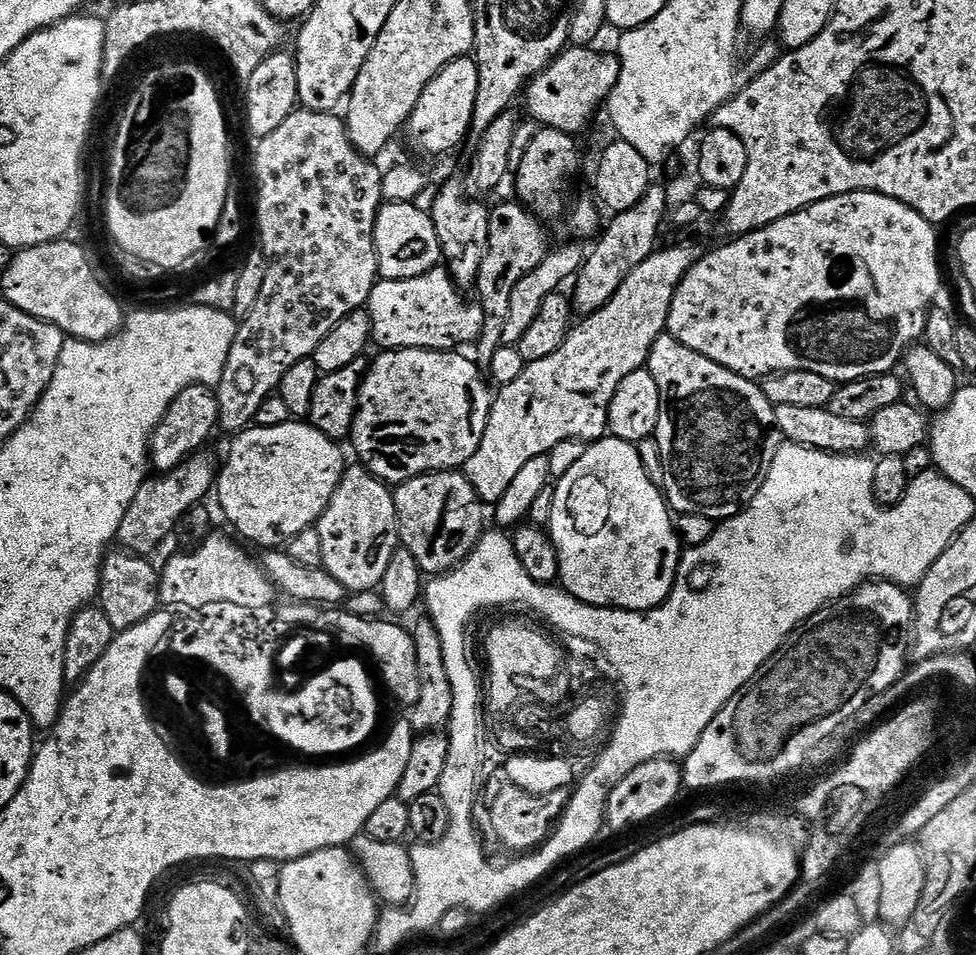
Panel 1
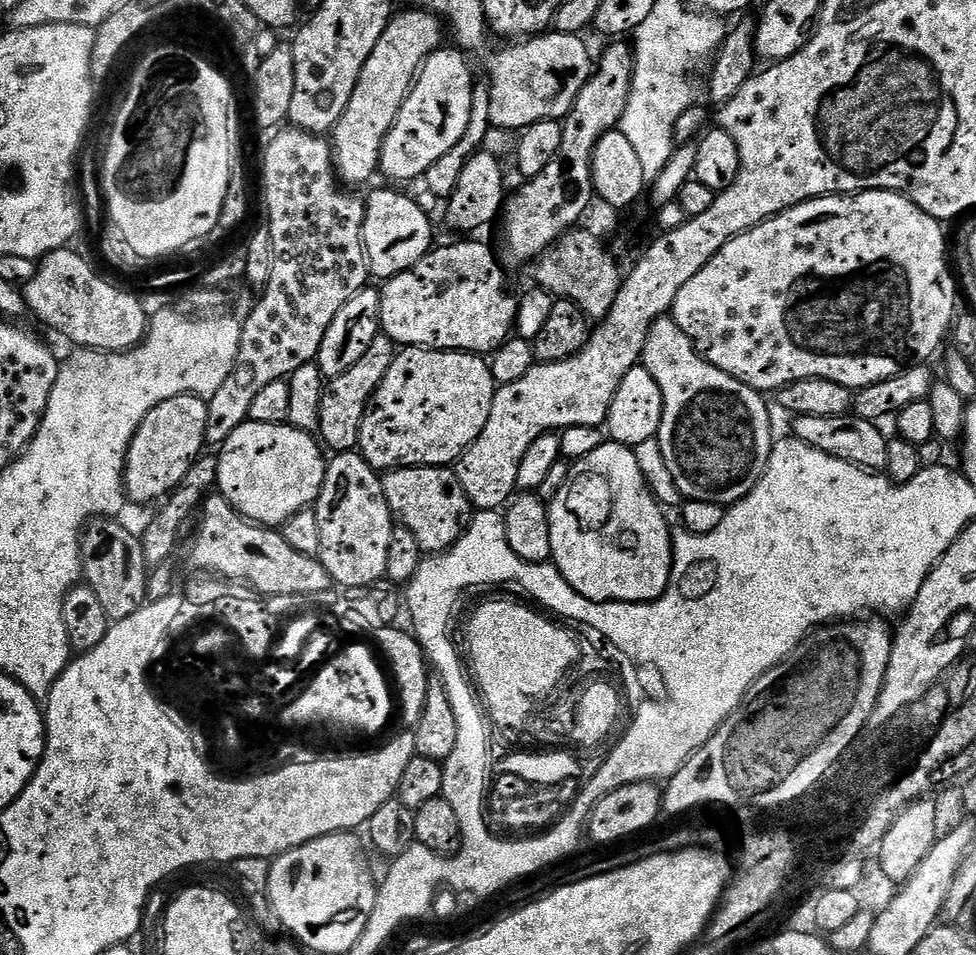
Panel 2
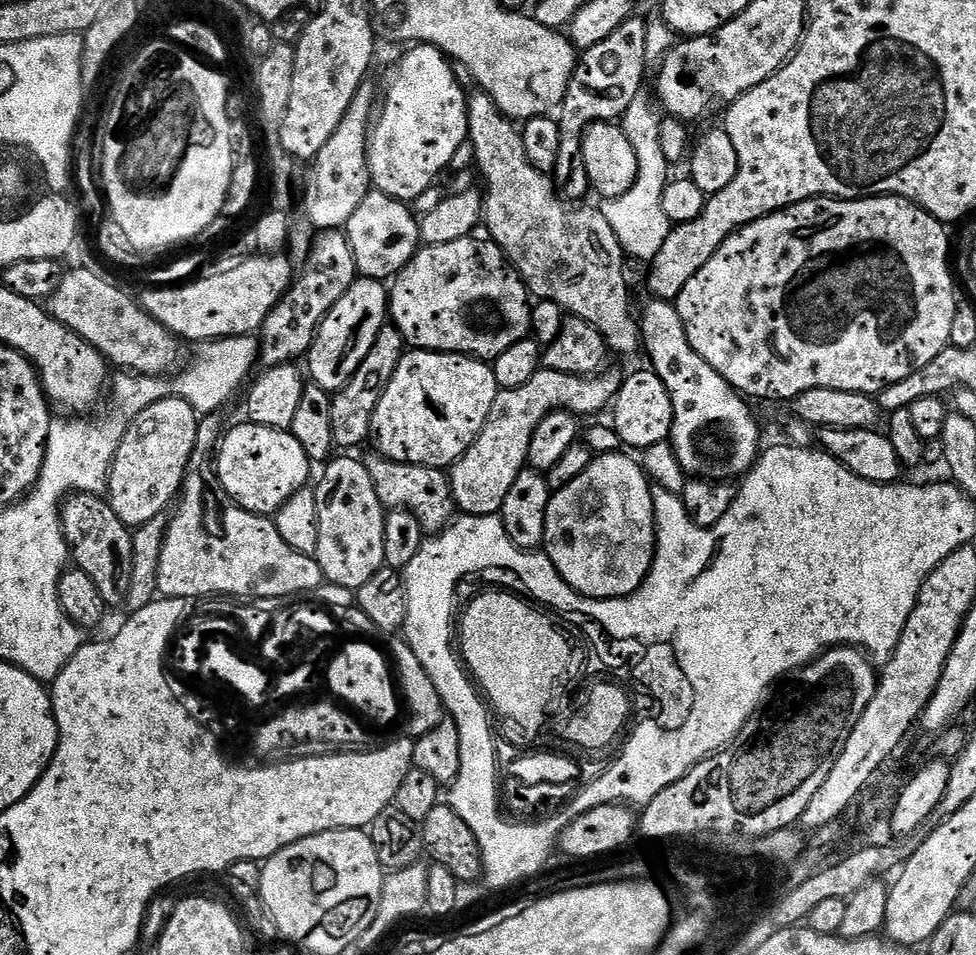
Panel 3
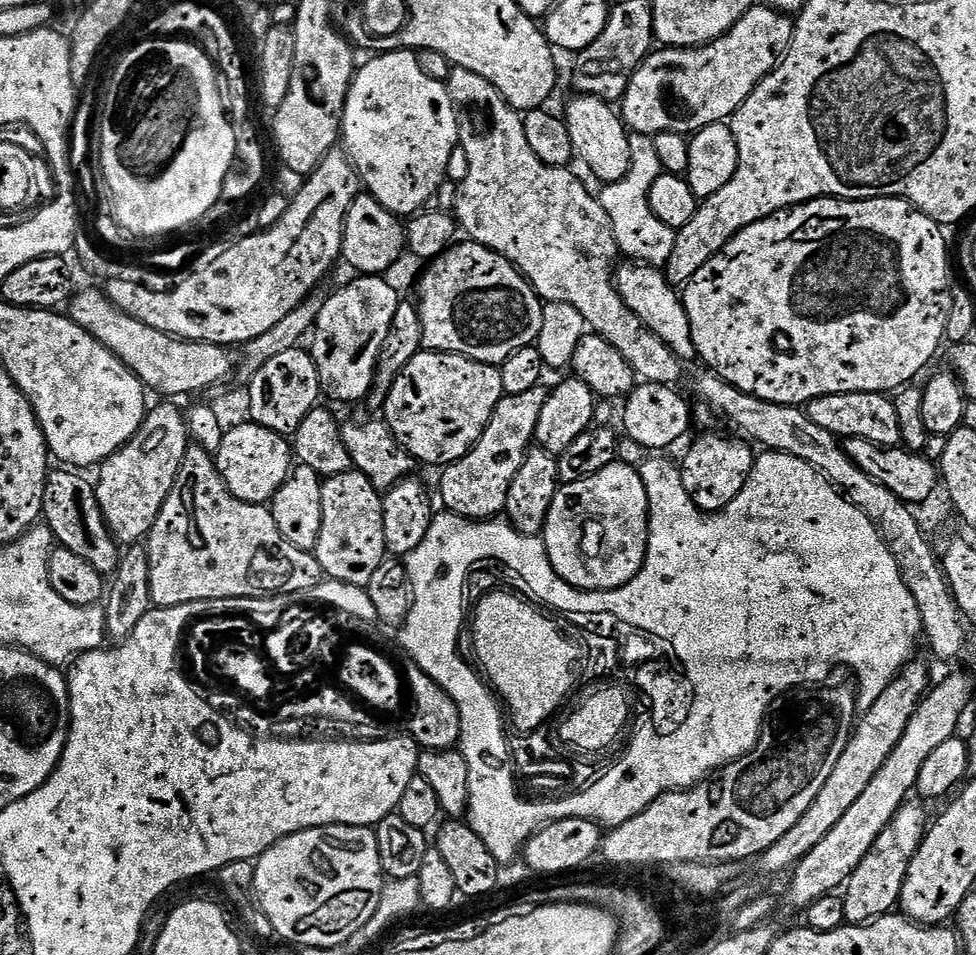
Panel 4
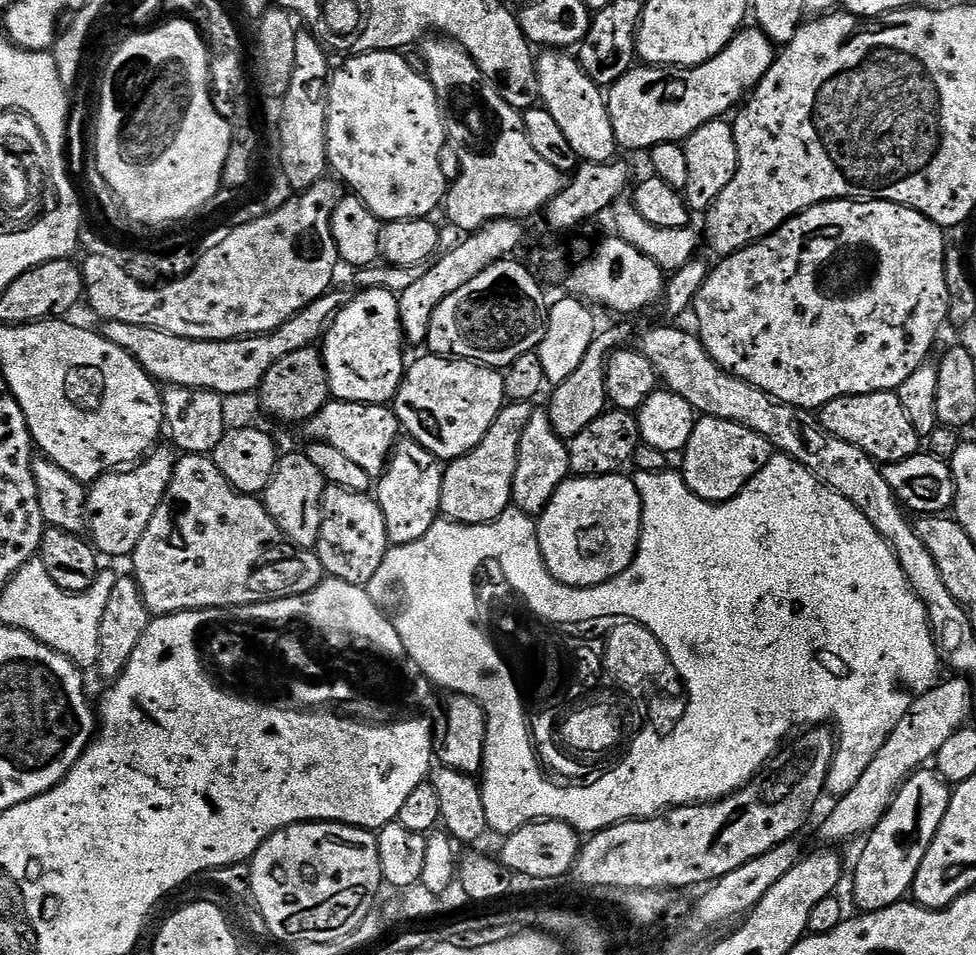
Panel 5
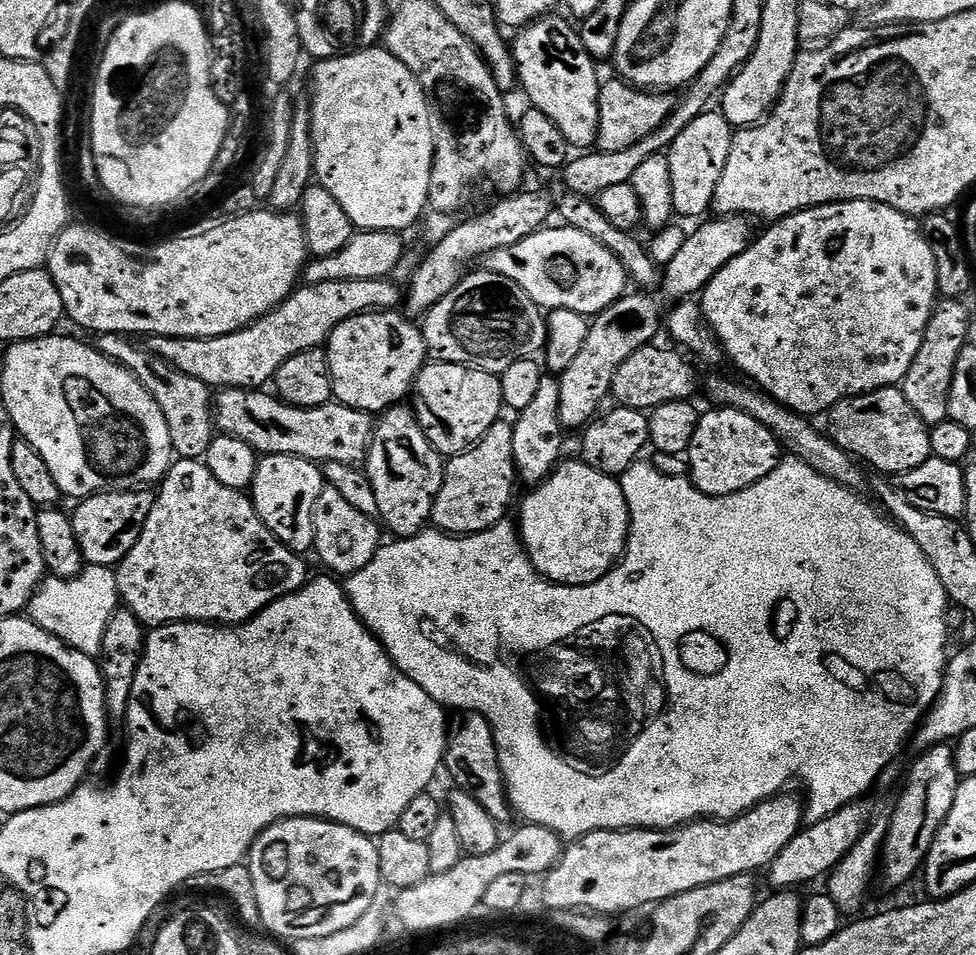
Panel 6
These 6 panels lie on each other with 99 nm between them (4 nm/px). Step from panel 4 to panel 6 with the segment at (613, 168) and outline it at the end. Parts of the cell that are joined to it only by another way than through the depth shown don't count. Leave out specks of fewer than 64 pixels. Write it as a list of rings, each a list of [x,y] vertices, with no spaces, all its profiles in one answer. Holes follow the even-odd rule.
[[[560,14],[535,20],[527,28],[515,33],[516,44],[511,45],[516,59],[519,87],[529,96],[531,107],[542,110],[576,150],[588,150],[599,138],[600,115],[598,98],[602,76],[596,73],[597,61],[582,46],[582,38],[575,27],[571,28]]]

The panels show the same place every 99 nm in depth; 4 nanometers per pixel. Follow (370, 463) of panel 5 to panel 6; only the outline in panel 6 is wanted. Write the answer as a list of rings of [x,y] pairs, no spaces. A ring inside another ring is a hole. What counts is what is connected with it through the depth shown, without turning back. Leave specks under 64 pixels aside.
[[[225,388],[217,391],[214,396],[214,417],[215,427],[223,435],[246,442],[246,446],[253,448],[257,454],[297,456],[320,466],[326,462],[342,462],[351,468],[360,468],[368,459],[374,431],[374,416],[371,412],[363,412],[339,402],[329,402],[317,408],[299,408],[287,404],[271,391],[250,388]]]

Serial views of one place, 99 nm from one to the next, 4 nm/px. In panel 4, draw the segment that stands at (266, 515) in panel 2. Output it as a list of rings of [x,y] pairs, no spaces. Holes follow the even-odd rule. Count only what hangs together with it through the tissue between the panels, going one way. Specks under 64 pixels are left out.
[[[254,423],[238,426],[225,432],[221,448],[214,453],[216,468],[224,485],[242,502],[267,505],[272,496],[286,482],[294,467],[291,443],[274,430],[266,430]]]

